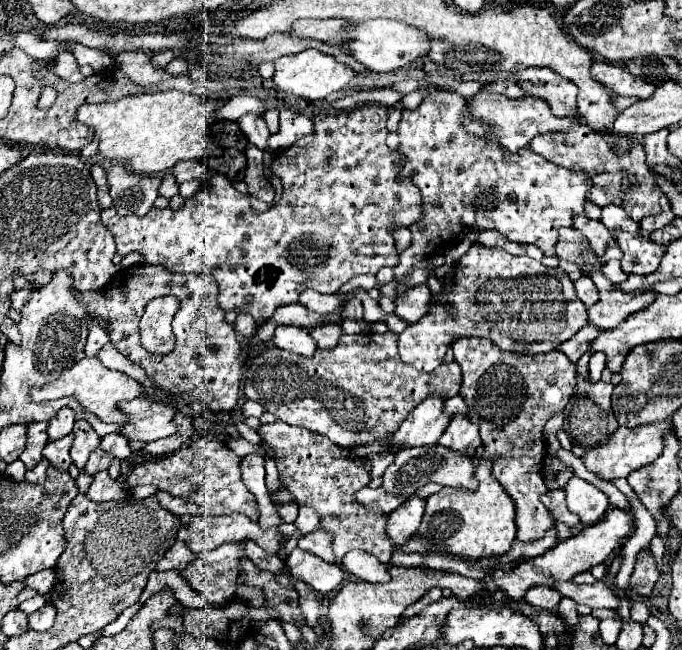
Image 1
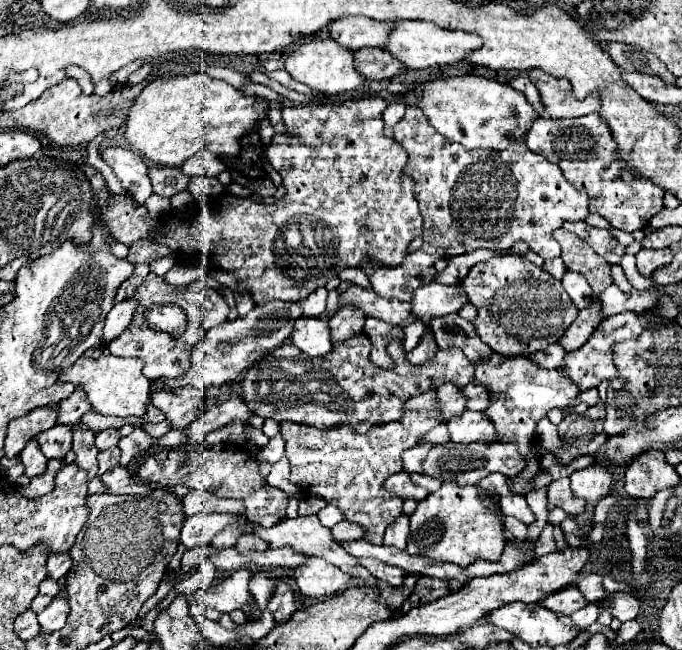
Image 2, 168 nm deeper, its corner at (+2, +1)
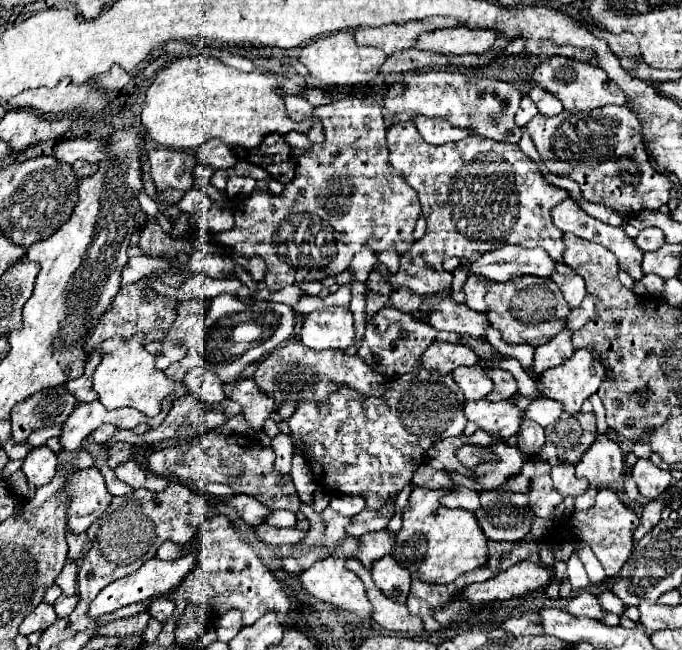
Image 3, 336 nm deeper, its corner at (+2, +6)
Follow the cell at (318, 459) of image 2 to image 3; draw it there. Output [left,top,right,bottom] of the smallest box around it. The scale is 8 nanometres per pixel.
[286,368,468,508]

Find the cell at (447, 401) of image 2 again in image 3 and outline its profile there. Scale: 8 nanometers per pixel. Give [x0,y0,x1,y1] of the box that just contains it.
[454,366,492,400]

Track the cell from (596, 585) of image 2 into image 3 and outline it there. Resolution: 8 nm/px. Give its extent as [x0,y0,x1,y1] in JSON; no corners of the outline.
[598,592,626,616]

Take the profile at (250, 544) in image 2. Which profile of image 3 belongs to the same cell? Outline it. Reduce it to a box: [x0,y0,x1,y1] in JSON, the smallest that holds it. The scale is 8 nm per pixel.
[256,524,306,544]

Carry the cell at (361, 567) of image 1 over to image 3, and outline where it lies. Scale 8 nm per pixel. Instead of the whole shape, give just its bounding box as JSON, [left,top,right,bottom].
[372,556,412,604]

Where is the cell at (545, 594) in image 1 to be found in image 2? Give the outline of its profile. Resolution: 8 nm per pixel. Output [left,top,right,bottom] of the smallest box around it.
[542,587,588,615]

